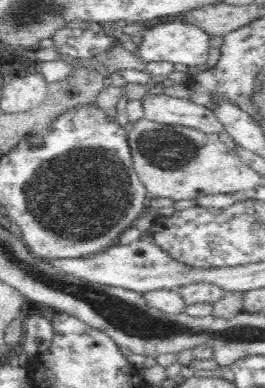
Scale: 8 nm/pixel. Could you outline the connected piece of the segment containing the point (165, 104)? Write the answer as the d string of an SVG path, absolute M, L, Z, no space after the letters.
M144 94L144 118L168 125L184 125L203 133L224 136L224 127L210 108L198 105L188 98L168 94Z

